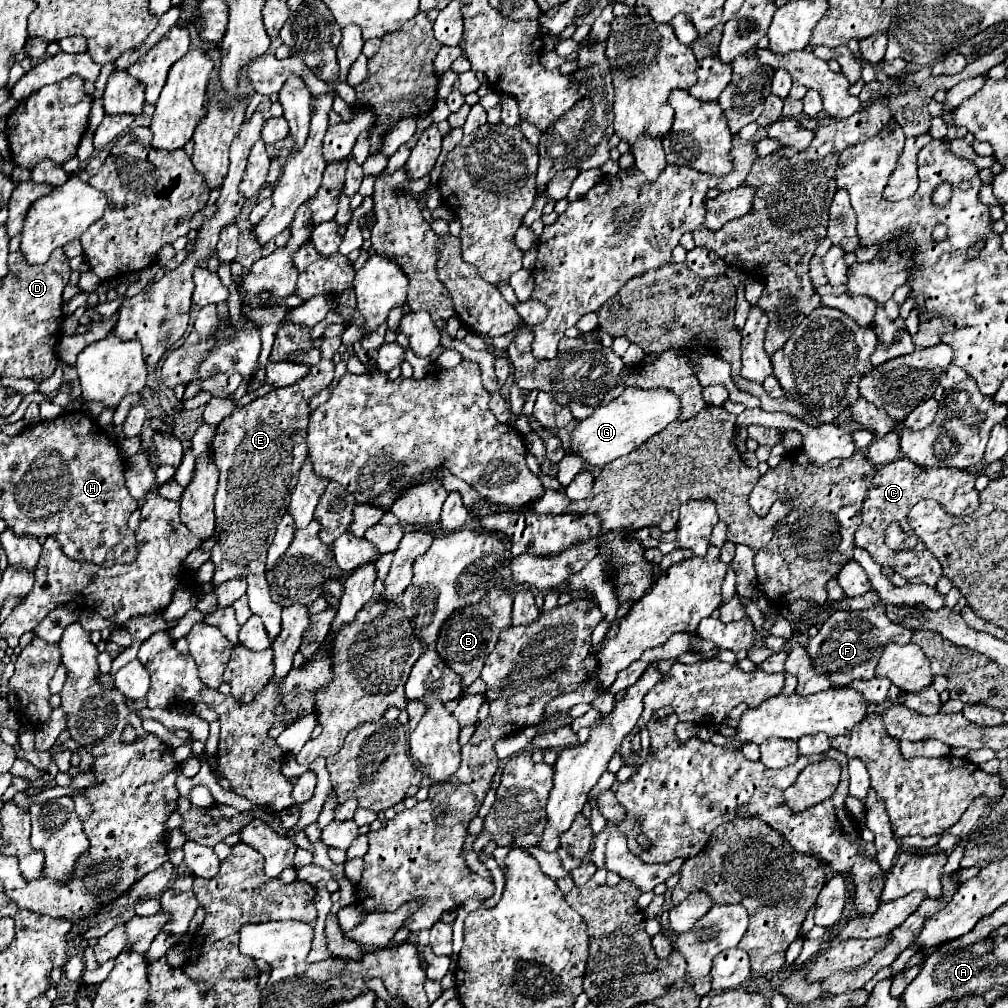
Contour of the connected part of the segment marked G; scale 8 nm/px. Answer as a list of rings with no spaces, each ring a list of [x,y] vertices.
[[[628,386],[616,400],[608,406],[598,408],[592,416],[582,420],[572,432],[572,450],[584,458],[590,466],[602,468],[612,460],[630,454],[650,436],[660,432],[666,424],[680,416],[680,398],[668,388],[632,388]]]

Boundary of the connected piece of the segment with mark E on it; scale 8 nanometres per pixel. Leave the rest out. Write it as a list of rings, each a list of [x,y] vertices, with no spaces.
[[[326,338],[320,346],[322,360],[312,366],[310,372],[286,388],[276,388],[254,402],[236,408],[216,426],[212,442],[212,458],[220,470],[220,484],[214,496],[216,504],[216,544],[212,548],[214,576],[202,586],[198,598],[204,598],[210,588],[216,588],[232,578],[246,578],[248,582],[248,604],[252,614],[262,618],[262,624],[274,640],[280,634],[280,612],[282,606],[272,602],[270,586],[264,576],[266,550],[272,544],[276,526],[286,514],[286,506],[296,486],[296,472],[308,456],[306,428],[310,418],[308,402],[322,388],[332,382],[332,354],[340,348],[340,340]]]

